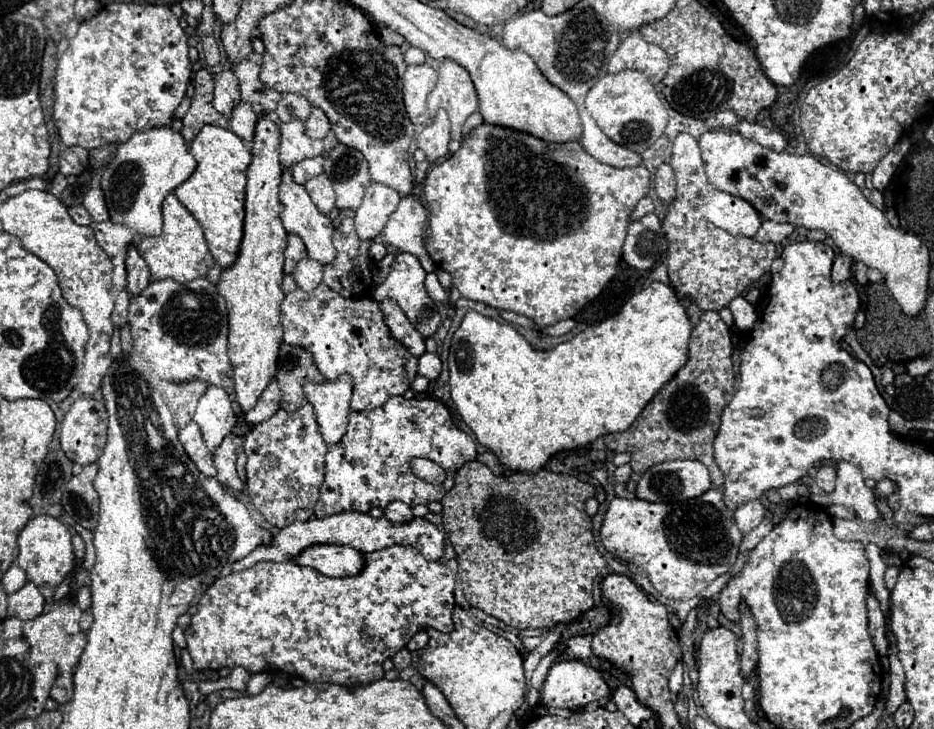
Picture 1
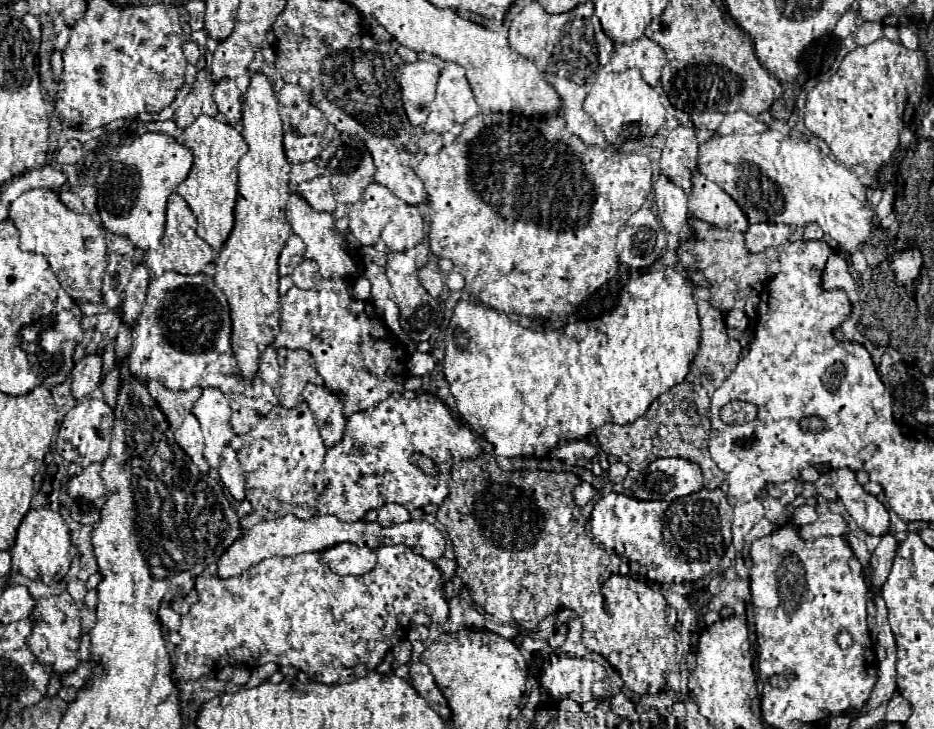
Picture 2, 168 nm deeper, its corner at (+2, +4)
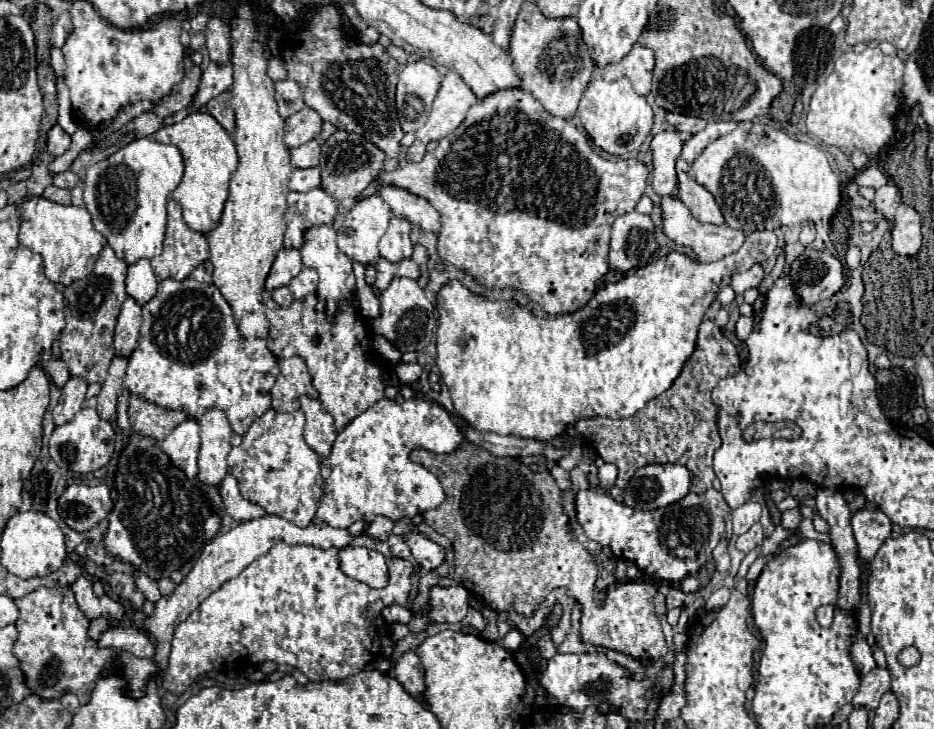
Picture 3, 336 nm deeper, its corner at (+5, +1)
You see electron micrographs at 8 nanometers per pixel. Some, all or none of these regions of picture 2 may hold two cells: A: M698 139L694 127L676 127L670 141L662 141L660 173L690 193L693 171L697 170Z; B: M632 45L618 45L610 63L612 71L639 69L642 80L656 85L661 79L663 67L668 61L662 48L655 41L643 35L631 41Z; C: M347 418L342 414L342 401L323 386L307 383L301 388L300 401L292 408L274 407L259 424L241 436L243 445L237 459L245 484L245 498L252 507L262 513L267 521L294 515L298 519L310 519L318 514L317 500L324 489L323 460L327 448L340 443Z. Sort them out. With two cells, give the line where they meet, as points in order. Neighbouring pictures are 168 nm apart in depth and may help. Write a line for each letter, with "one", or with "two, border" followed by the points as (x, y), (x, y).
A: one
B: one
C: two, border (300, 401), (307, 406), (313, 418), (313, 424), (322, 442), (327, 447)

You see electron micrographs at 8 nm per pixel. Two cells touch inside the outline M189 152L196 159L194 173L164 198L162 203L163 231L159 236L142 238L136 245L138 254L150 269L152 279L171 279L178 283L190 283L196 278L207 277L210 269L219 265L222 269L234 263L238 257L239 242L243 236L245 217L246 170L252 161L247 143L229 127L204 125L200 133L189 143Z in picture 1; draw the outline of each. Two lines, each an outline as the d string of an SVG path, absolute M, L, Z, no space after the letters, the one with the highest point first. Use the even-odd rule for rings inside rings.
M209 124L204 125L189 143L189 152L196 159L196 169L173 192L200 223L216 265L227 268L238 257L239 242L242 241L246 170L252 161L251 150L229 127Z
M174 192L162 203L163 231L159 236L142 238L136 245L138 254L150 269L152 279L171 279L178 283L190 283L196 278L207 277L216 262L204 237L198 220L180 203Z

